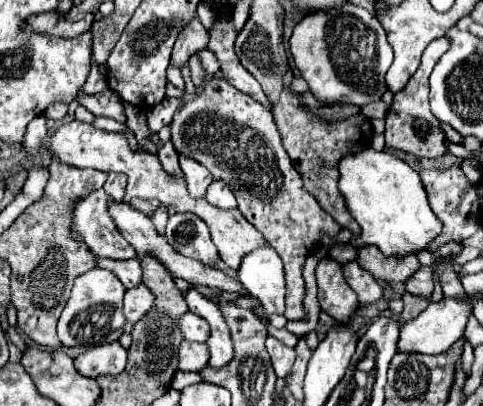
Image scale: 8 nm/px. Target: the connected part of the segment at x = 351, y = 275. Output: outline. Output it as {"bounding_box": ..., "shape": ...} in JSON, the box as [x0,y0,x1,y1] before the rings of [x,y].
{"bounding_box":[343,262,383,306],"shape":[[[357,262],[345,264],[345,266],[343,266],[343,272],[345,272],[345,278],[347,278],[347,284],[355,290],[361,306],[369,306],[369,304],[375,304],[377,300],[381,300],[383,288],[375,282],[375,278],[373,278],[369,272],[363,270]]]}

